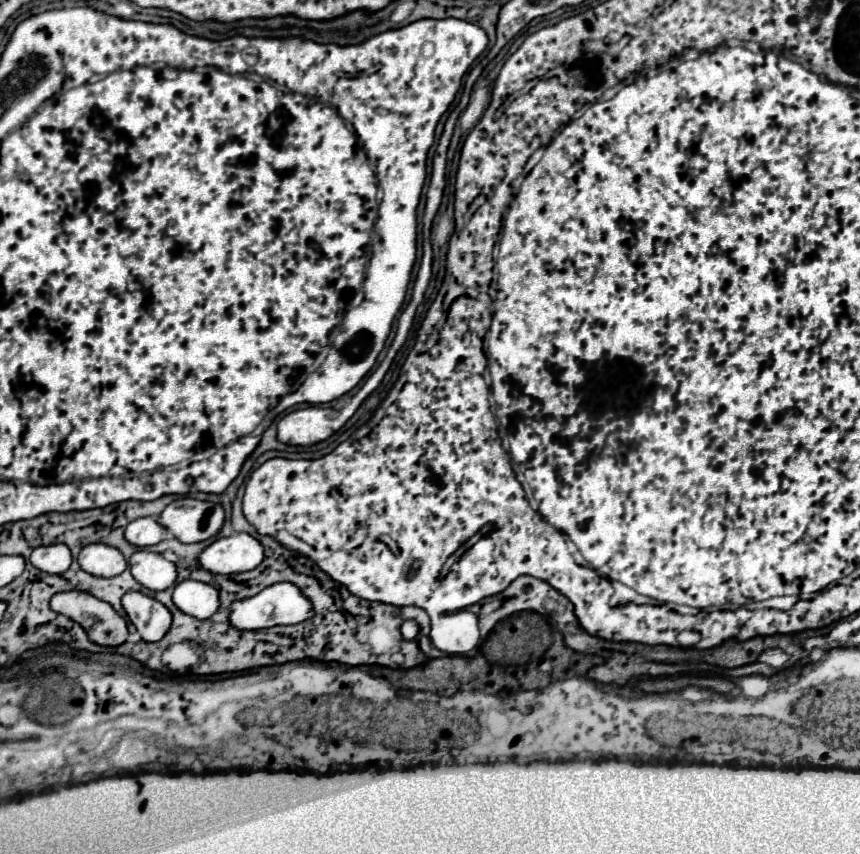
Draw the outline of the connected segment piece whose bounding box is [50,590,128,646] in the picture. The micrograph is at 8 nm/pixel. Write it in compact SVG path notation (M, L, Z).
M58 592L50 600L50 608L76 620L88 632L88 638L100 646L120 646L128 638L126 620L108 602L88 592Z

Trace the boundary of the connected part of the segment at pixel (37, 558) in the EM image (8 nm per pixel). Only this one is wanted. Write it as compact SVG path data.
M50 544L50 546L38 546L32 550L30 562L48 574L60 574L66 572L72 564L72 554L66 544Z

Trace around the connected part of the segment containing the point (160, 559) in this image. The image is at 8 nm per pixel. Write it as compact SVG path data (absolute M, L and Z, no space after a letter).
M138 550L130 558L130 570L134 578L150 590L166 590L174 586L178 576L174 562L170 562L164 554L148 550Z

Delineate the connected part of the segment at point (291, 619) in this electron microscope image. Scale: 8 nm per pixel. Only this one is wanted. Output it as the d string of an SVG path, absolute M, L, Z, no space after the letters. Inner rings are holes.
M292 582L272 584L272 586L264 588L260 594L248 598L248 600L238 600L228 610L230 624L240 628L240 630L262 630L262 628L270 628L270 626L276 626L276 624L298 624L298 622L310 620L314 614L316 612L314 612L312 602Z

